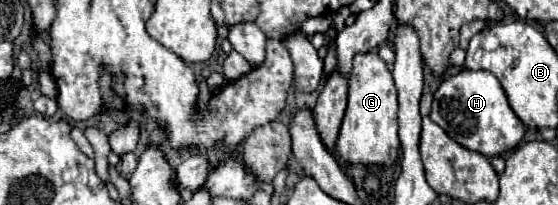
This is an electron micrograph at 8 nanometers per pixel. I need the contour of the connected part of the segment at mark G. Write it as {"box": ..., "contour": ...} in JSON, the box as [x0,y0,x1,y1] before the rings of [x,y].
{"box":[336,52,398,166],"contour":[[[376,52],[354,56],[352,72],[348,76],[348,108],[342,120],[336,152],[344,162],[360,162],[366,166],[390,166],[398,158],[398,102],[396,86],[386,62]]]}

